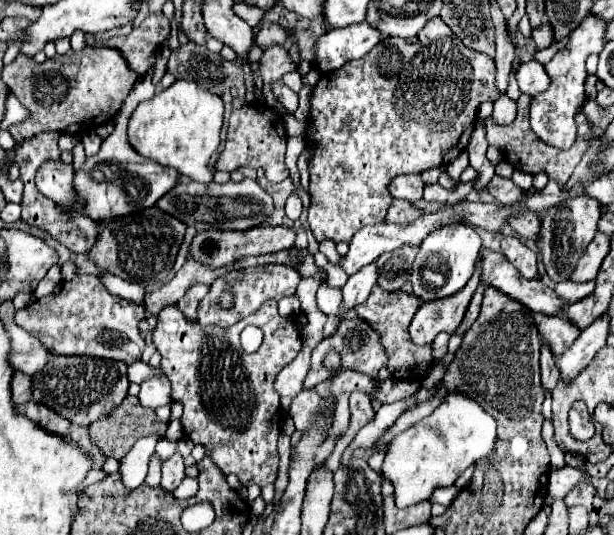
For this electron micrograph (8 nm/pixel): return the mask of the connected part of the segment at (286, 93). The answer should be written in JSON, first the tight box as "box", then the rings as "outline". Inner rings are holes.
{"box":[271,80,297,114],"outline":[[[277,80],[277,82],[271,84],[271,90],[273,90],[275,100],[277,100],[289,114],[293,114],[293,112],[297,110],[297,94],[295,94],[289,86],[285,86],[281,80]]]}

